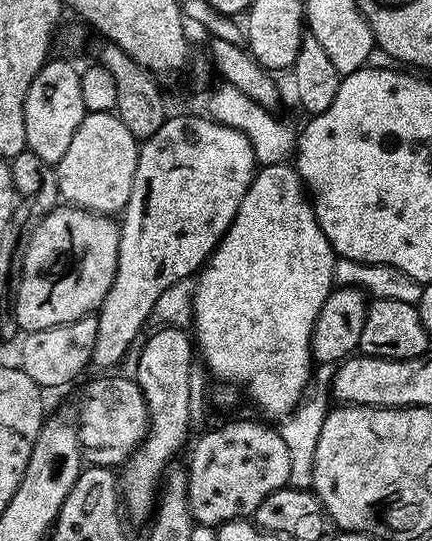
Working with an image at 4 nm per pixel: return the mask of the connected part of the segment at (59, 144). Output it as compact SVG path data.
M51 58L42 66L40 73L32 81L28 89L28 97L24 101L24 133L26 134L26 146L44 165L56 165L60 157L68 150L76 129L80 129L80 121L88 114L84 105L84 93L80 93L80 81L82 76L79 68L74 68L66 59Z

